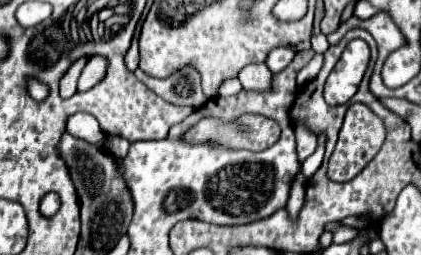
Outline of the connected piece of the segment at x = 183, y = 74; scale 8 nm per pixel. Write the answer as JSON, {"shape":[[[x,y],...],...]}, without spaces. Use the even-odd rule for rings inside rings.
{"shape":[[[187,65],[173,73],[173,77],[155,79],[145,75],[141,69],[133,71],[135,77],[145,83],[153,93],[157,93],[161,99],[173,103],[173,105],[195,105],[201,107],[205,103],[205,97],[201,93],[201,75],[195,67]]]}

